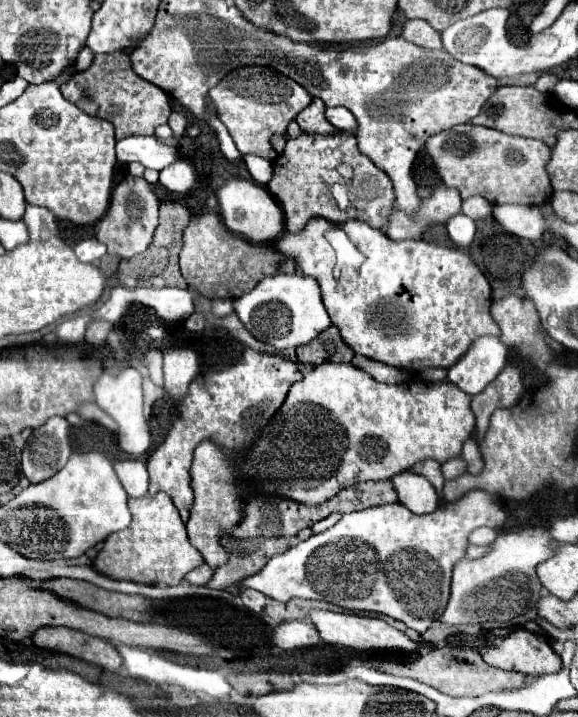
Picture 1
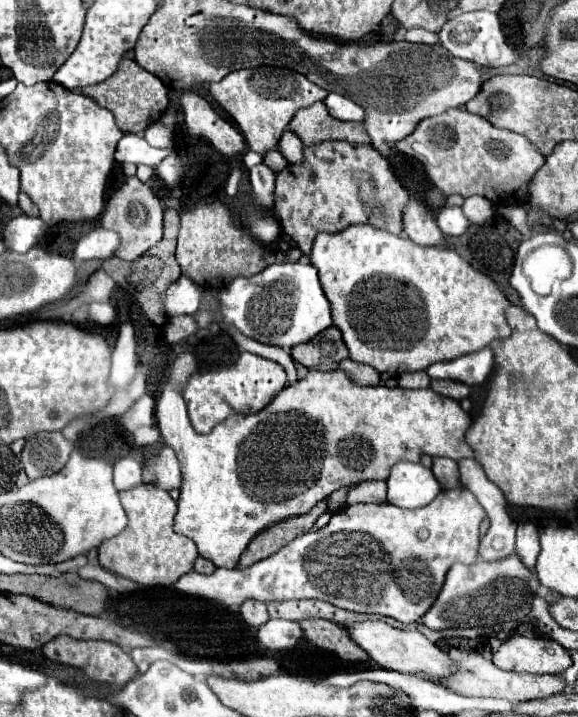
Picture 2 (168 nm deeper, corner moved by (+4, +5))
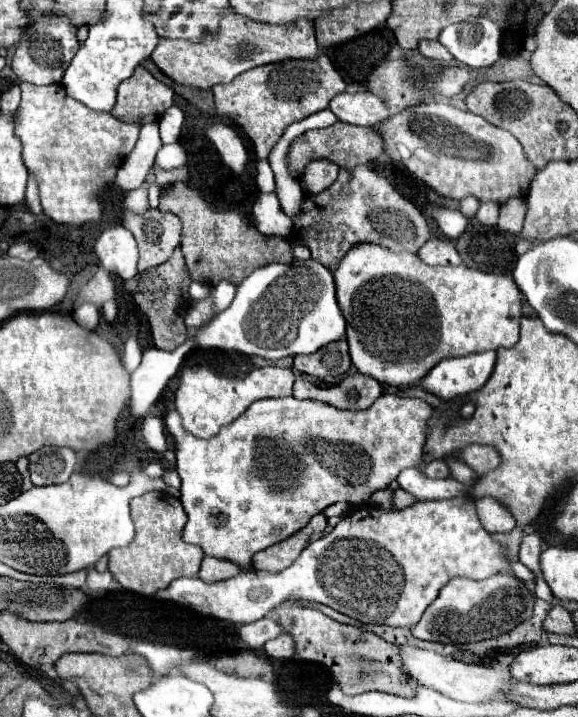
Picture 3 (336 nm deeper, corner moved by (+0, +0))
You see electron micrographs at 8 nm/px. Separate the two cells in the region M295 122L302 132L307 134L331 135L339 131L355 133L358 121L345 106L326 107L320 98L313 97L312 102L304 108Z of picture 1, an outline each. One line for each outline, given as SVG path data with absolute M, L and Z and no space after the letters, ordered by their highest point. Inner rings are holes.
M313 97L311 104L296 116L295 122L298 123L303 133L320 135L338 134L338 128L335 128L326 119L326 108L326 105L324 105L320 98Z
M345 106L327 107L325 116L328 122L335 126L335 128L338 128L339 131L355 133L358 127L356 117Z

